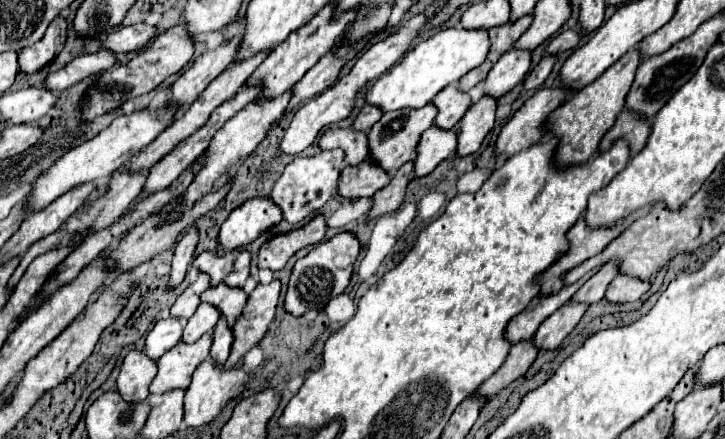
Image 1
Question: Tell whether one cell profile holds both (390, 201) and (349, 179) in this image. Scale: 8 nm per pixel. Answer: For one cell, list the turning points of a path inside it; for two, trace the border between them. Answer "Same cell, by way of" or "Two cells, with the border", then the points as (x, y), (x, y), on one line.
Two cells, with the border (372, 197), (376, 195), (376, 192), (378, 192), (378, 190), (381, 190), (382, 188), (384, 188), (384, 186), (387, 186), (392, 181), (392, 174)

